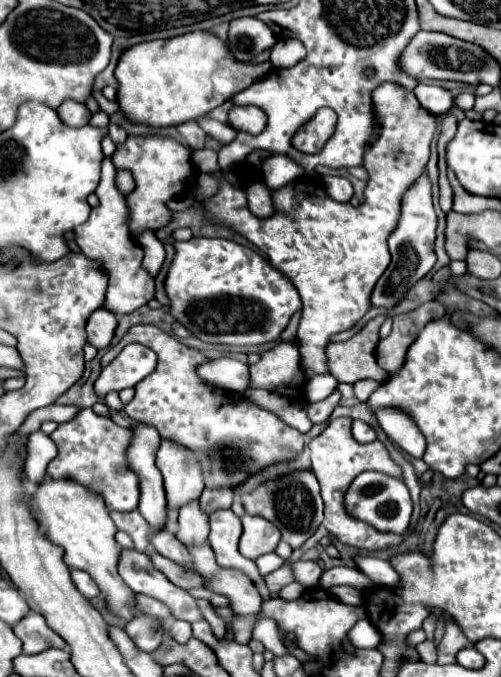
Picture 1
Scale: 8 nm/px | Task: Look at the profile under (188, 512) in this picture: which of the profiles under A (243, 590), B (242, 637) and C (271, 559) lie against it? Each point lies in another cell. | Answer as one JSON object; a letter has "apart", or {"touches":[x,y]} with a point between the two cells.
{"A":{"touches":[197,543]},"B":"apart","C":"apart"}

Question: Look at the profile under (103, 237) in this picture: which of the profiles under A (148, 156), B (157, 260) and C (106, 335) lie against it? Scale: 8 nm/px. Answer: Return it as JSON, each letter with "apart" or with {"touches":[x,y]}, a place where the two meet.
{"A":{"touches":[127,218]},"B":{"touches":[142,258]},"C":{"touches":[111,311]}}

